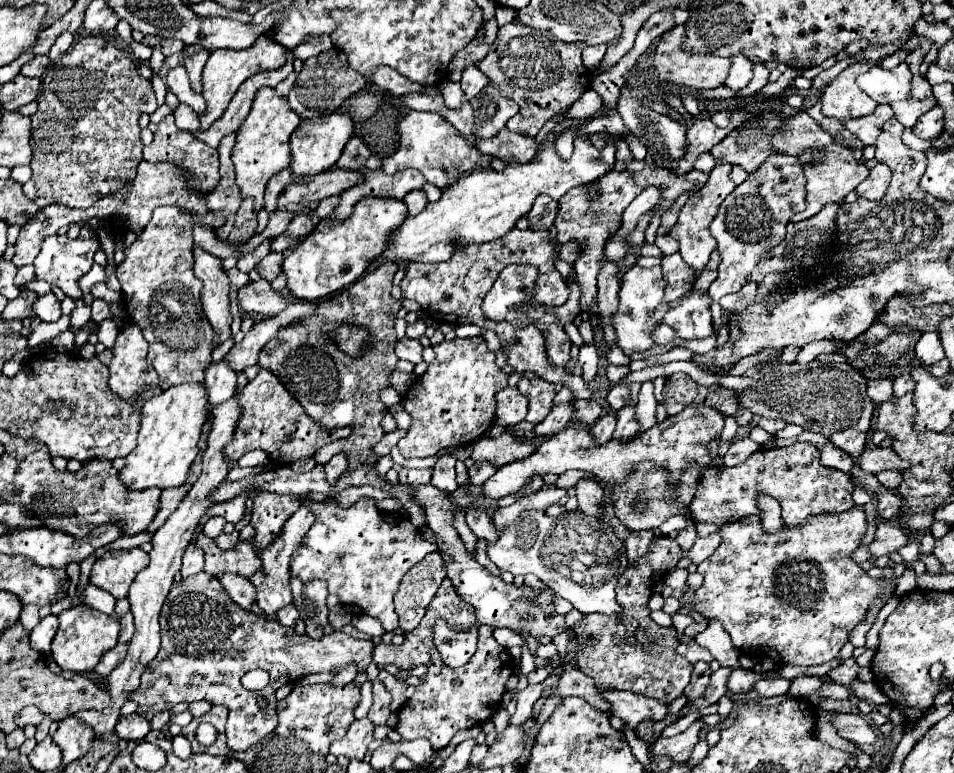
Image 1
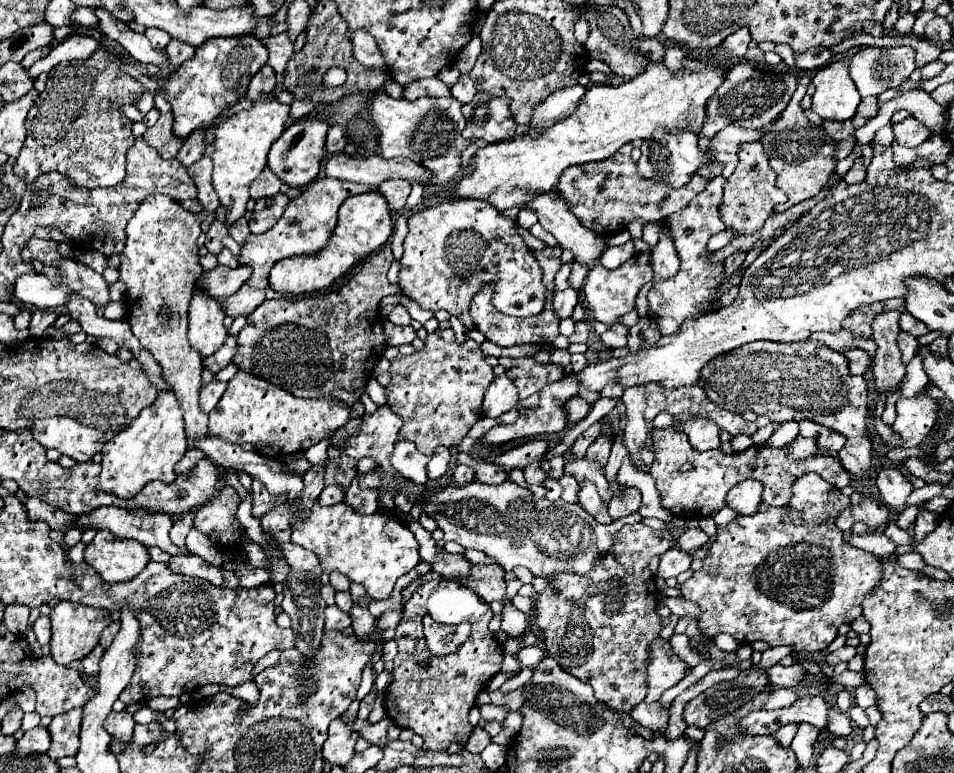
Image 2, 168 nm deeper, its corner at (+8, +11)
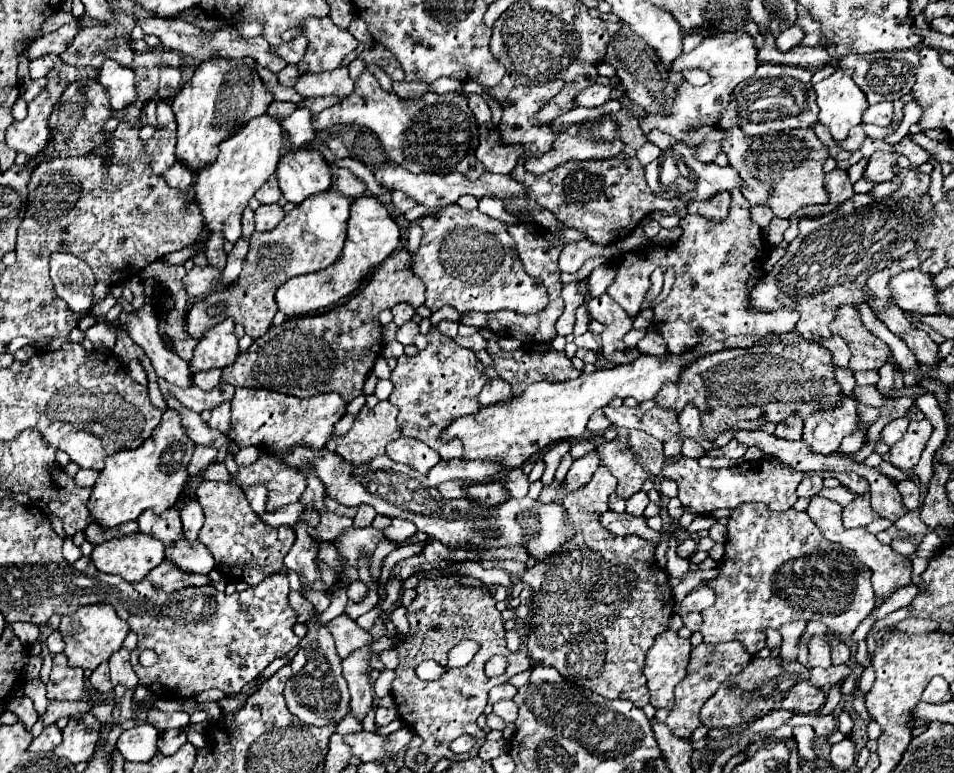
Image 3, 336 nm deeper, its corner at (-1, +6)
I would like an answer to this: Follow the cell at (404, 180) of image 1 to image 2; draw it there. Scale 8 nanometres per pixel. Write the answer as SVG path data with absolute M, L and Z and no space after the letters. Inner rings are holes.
M332 177L316 179L298 197L290 199L284 215L278 219L278 225L274 225L272 229L268 229L262 235L250 233L246 237L246 243L240 249L238 263L240 265L250 265L252 275L238 289L238 293L234 293L234 295L230 295L222 301L226 315L230 315L230 317L240 317L240 315L248 317L266 299L264 287L268 287L268 273L274 267L274 263L278 263L286 257L320 253L328 245L328 239L332 237L332 231L336 227L338 207L342 205L342 201L348 199L350 195L358 195L358 193L366 193L366 191L376 191L376 187L358 185L358 183L350 183L350 181L338 181L338 179L332 179Z

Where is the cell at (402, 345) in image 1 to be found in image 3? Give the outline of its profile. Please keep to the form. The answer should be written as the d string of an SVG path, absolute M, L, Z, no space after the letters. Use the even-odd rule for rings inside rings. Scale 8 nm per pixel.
M407 322L397 330L397 342L401 342L403 346L411 346L417 334L419 334L419 326L415 322Z

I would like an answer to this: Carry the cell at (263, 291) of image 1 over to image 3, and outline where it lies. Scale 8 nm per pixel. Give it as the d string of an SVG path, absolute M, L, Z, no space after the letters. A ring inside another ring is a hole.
M193 266L185 274L183 284L185 284L185 290L187 290L189 296L203 296L203 294L209 294L215 288L219 288L221 292L227 292L227 290L231 290L231 286L235 286L235 282L223 284L221 270L215 270L213 266L205 266L205 268Z

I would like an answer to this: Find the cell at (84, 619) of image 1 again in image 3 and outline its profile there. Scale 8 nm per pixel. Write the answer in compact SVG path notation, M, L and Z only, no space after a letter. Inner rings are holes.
M81 606L77 612L61 616L61 626L59 626L65 642L65 656L69 658L69 666L79 666L79 668L89 668L95 670L101 662L109 660L109 656L121 648L125 636L129 634L127 622L123 622L113 606Z

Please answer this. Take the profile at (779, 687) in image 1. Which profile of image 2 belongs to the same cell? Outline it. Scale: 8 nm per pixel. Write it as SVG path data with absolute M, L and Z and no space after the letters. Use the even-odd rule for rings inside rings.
M798 663L790 665L790 667L782 667L782 665L774 665L768 669L768 677L772 681L774 687L798 687L804 679L806 679L806 669Z

